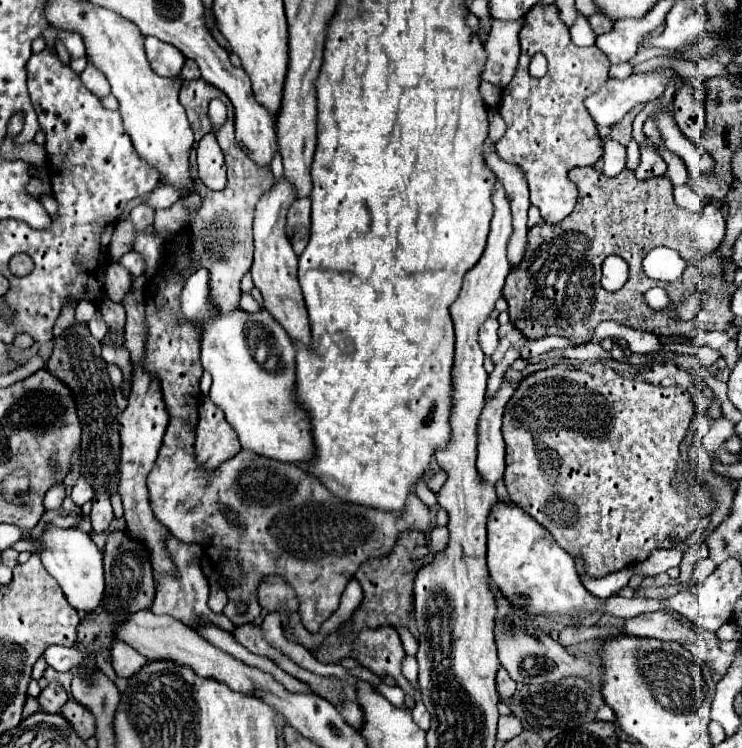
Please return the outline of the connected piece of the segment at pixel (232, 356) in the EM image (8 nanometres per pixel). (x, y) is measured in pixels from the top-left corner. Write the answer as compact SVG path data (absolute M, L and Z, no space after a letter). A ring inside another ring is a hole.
M198 268L186 280L180 294L180 308L184 318L200 330L200 362L212 374L208 396L224 412L240 446L280 462L308 462L312 456L312 434L308 430L308 416L294 402L296 350L286 330L268 310L258 310L256 314L242 308L232 312L218 310L210 298L210 272L206 268ZM248 322L260 326L260 360L248 348Z

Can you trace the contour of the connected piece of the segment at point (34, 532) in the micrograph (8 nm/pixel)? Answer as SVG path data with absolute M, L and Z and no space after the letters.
M58 510L58 512L46 512L44 518L30 530L30 540L36 540L38 534L42 534L42 530L46 530L48 524L56 524L60 528L68 528L68 526L76 526L80 522L82 516L72 516L64 510Z

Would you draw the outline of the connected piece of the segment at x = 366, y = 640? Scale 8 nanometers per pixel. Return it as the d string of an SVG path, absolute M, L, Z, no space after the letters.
M378 628L378 630L362 630L354 644L354 658L374 674L388 674L396 680L406 694L406 698L414 700L416 690L402 674L404 648L400 644L400 636L394 628Z

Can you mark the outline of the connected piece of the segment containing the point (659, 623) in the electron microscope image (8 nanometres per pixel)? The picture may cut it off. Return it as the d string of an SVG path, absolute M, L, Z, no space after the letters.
M644 612L640 616L628 618L624 626L630 636L638 636L638 638L658 638L658 640L676 640L676 642L702 640L692 628L682 626L680 620L672 618L666 612Z

